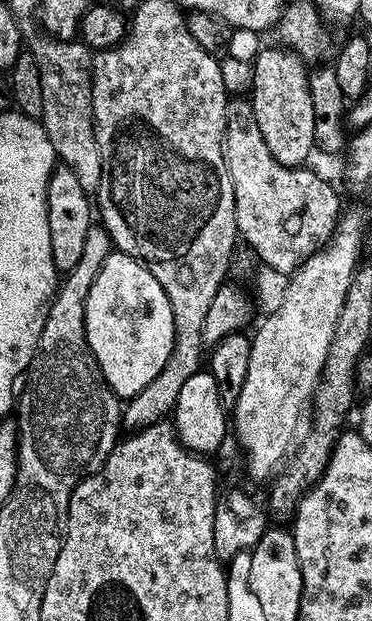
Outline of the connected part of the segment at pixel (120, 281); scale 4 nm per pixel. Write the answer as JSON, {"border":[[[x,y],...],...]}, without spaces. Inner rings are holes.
{"border":[[[113,252],[104,259],[89,288],[85,300],[85,332],[87,343],[99,371],[107,381],[112,392],[120,400],[137,396],[161,368],[165,368],[165,360],[169,360],[169,352],[173,352],[175,329],[173,328],[173,308],[169,308],[169,296],[165,296],[165,288],[157,284],[155,277],[147,271],[146,266],[128,254]]]}

